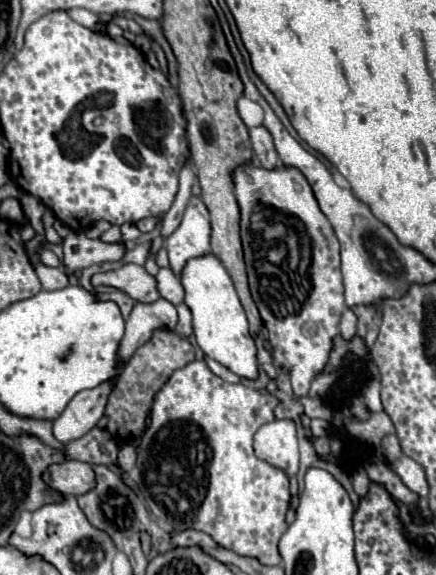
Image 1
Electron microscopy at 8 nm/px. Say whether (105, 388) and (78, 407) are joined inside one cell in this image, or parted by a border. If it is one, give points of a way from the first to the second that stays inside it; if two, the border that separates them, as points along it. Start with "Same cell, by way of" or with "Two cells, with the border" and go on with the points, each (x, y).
Same cell, by way of (95, 392), (82, 407)

